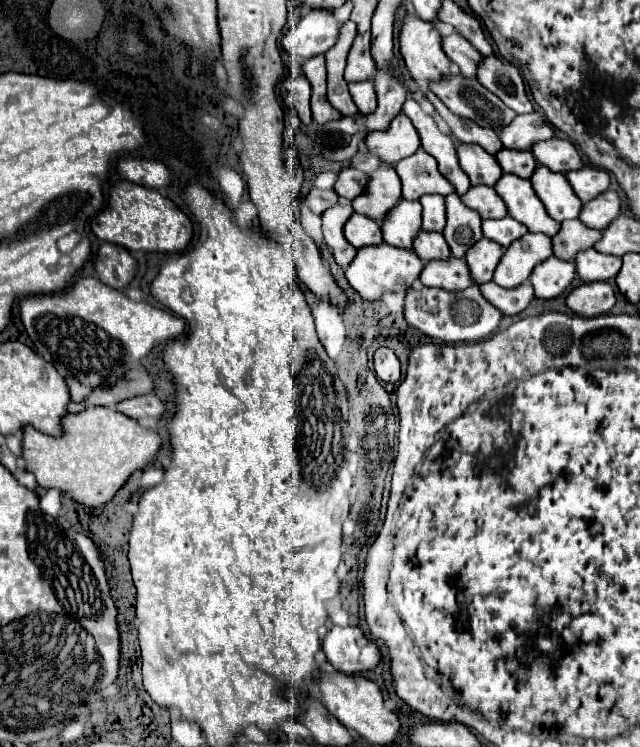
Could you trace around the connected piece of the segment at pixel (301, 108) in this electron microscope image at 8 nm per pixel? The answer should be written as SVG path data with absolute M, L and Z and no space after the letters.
M288 74L282 82L282 100L286 106L296 108L300 120L304 124L310 124L312 116L310 116L310 84L308 80L298 74Z

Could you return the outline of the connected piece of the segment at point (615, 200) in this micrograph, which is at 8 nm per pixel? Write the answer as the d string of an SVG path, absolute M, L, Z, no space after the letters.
M606 190L604 194L596 196L590 202L582 204L580 210L580 220L588 226L588 228L596 228L596 230L604 230L608 228L608 224L620 214L620 198L614 190Z

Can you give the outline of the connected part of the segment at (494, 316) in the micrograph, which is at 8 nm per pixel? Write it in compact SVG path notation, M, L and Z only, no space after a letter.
M472 284L464 290L450 292L444 288L428 288L422 286L420 290L408 288L404 298L404 318L410 326L422 330L426 336L440 340L440 342L470 342L482 340L494 334L498 328L502 314L492 308L484 296L480 294L478 286Z

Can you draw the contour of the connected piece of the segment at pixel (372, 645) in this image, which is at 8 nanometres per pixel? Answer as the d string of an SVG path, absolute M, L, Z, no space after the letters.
M332 626L322 638L322 652L328 662L344 674L362 674L376 668L380 650L374 640L368 640L358 626Z

